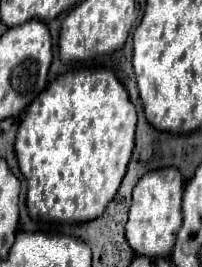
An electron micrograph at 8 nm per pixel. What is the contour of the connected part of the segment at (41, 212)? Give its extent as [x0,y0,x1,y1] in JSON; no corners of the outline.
[16,68,136,222]

